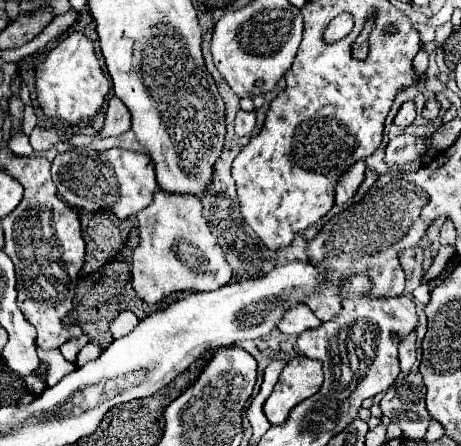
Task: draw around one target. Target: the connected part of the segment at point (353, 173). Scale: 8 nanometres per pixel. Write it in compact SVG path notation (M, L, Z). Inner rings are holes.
M359 160L339 178L339 184L335 190L335 204L341 206L341 204L349 202L355 196L355 192L363 180L365 180L365 162Z

